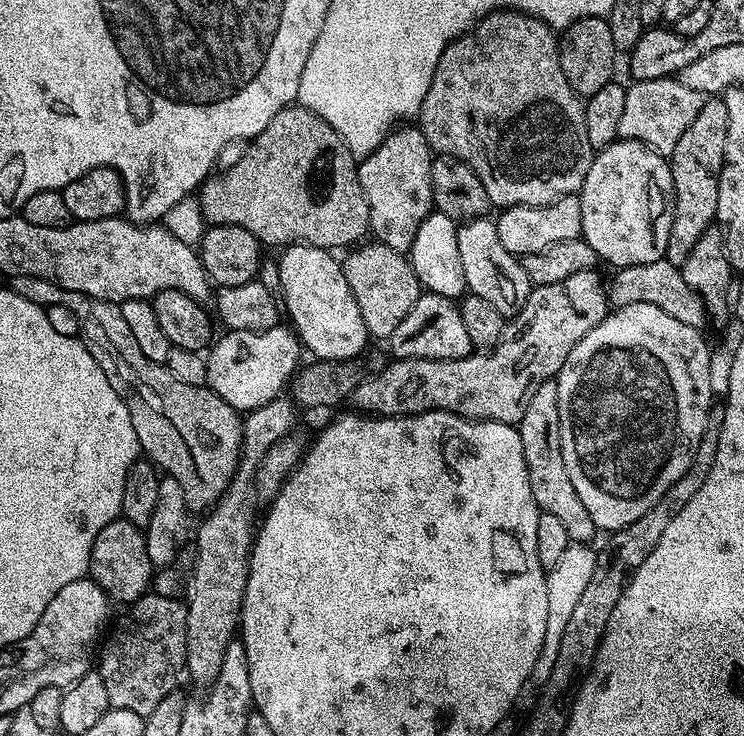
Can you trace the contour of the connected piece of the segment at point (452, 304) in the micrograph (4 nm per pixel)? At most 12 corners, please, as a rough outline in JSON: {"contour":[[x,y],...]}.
{"contour":[[424,292],[390,337],[397,360],[471,356],[459,303]]}

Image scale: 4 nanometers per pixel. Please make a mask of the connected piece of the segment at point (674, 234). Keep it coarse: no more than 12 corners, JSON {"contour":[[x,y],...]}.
{"contour":[[705,99],[678,138],[664,259],[686,262],[718,210],[726,106]]}

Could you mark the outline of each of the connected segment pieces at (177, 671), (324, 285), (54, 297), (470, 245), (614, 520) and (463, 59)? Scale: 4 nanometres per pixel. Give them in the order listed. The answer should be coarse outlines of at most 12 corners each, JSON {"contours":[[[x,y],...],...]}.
{"contours":[[[145,594],[98,671],[111,707],[145,717],[185,675],[188,605]],[[313,244],[278,256],[282,308],[316,360],[370,343],[341,261]],[[33,276],[65,304],[130,410],[143,455],[203,513],[242,459],[241,413],[150,362],[120,305]],[[495,219],[458,227],[471,295],[506,318],[534,285],[498,239]],[[609,311],[558,386],[601,533],[642,518],[708,427],[701,329]],[[484,16],[418,117],[497,209],[579,193],[594,149],[558,36]]]}

